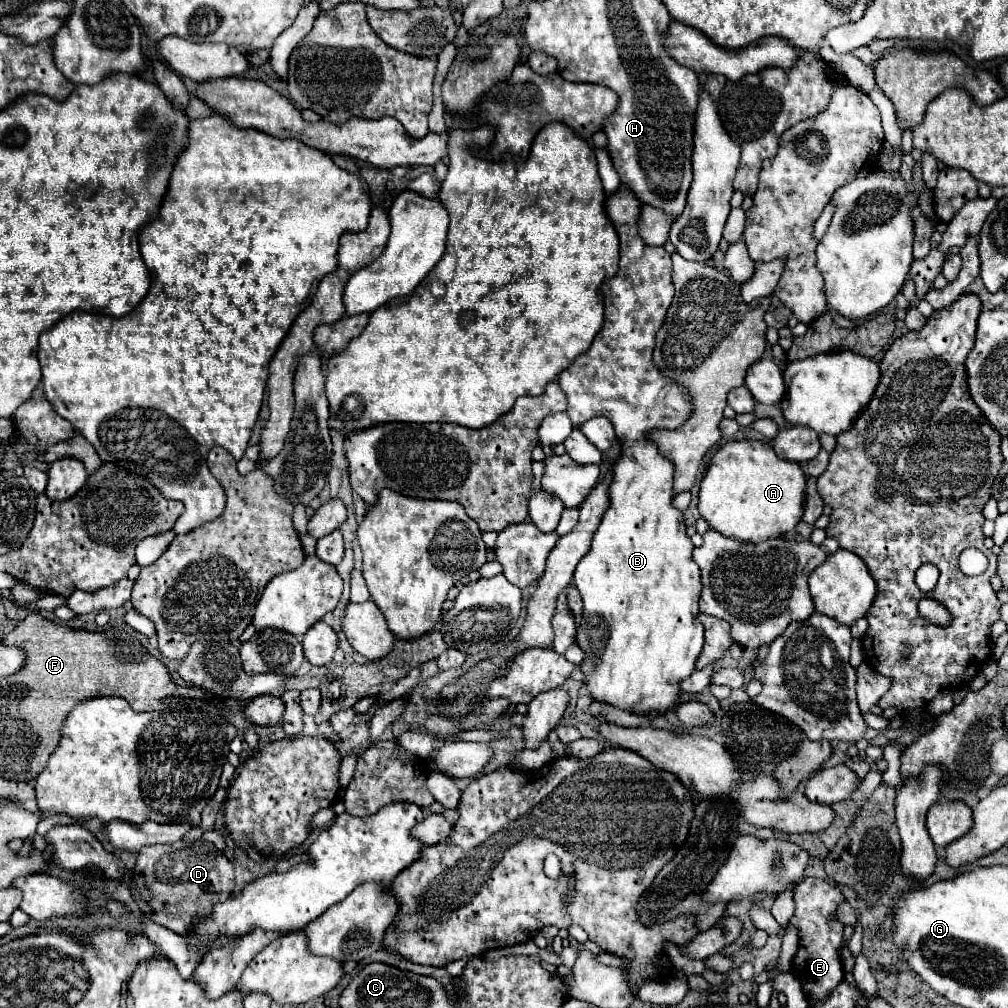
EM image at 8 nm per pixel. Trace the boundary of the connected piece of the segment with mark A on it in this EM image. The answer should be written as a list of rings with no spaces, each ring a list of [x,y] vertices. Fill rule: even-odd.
[[[795,425],[777,433],[773,449],[765,441],[733,441],[713,455],[699,491],[699,513],[711,529],[747,543],[761,543],[795,529],[805,503],[805,473],[797,463],[813,459],[821,443],[811,427]]]

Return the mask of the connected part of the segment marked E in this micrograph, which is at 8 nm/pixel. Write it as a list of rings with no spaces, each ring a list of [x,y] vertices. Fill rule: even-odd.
[[[803,879],[795,887],[793,893],[795,899],[795,915],[791,917],[791,925],[799,929],[801,935],[801,945],[799,951],[793,959],[793,973],[803,985],[803,991],[809,1001],[817,1001],[821,997],[827,997],[841,981],[843,981],[843,967],[841,967],[841,957],[839,949],[843,945],[843,923],[839,921],[829,921],[831,915],[835,915],[837,905],[845,901],[841,889],[829,881],[823,879]]]

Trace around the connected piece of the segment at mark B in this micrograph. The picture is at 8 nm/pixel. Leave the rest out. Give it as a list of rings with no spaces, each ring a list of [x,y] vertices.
[[[621,183],[615,193],[609,193],[605,197],[605,211],[607,211],[607,217],[611,219],[611,223],[613,223],[613,227],[617,231],[619,253],[621,253],[617,275],[607,279],[603,283],[603,287],[601,287],[603,303],[605,303],[605,323],[603,323],[603,329],[599,331],[599,335],[593,339],[591,347],[585,353],[581,353],[565,371],[559,373],[559,385],[561,385],[563,393],[567,395],[567,415],[571,417],[571,421],[587,421],[591,417],[603,415],[613,423],[615,433],[617,433],[619,443],[621,443],[621,455],[613,463],[613,479],[611,479],[611,485],[609,485],[609,507],[601,517],[601,523],[599,523],[599,527],[597,527],[597,531],[595,531],[595,535],[591,539],[591,547],[589,547],[587,555],[583,555],[583,559],[577,563],[577,569],[573,573],[575,587],[579,589],[581,599],[583,599],[583,619],[581,619],[581,627],[579,627],[579,633],[577,633],[577,645],[585,651],[585,661],[581,663],[581,671],[585,673],[585,685],[589,687],[593,699],[603,701],[603,703],[611,703],[617,709],[629,709],[633,713],[649,715],[649,713],[663,713],[663,711],[669,711],[669,709],[675,707],[677,695],[681,693],[679,681],[683,681],[685,677],[689,677],[695,671],[695,661],[697,661],[697,657],[701,653],[701,647],[703,647],[703,625],[697,619],[699,617],[697,603],[699,603],[699,595],[701,595],[701,579],[699,579],[699,567],[691,557],[693,543],[691,543],[691,539],[689,539],[689,535],[685,531],[687,527],[685,527],[683,511],[673,505],[673,497],[675,497],[673,495],[673,471],[675,469],[673,469],[673,463],[659,453],[657,445],[649,437],[651,431],[655,431],[655,429],[677,429],[677,427],[685,425],[685,421],[691,415],[693,405],[691,405],[689,389],[683,387],[683,385],[677,385],[671,379],[667,379],[653,363],[655,333],[661,329],[663,317],[667,315],[667,309],[669,309],[669,305],[673,301],[673,295],[675,295],[675,289],[673,289],[673,283],[671,283],[671,255],[663,247],[647,245],[641,239],[641,235],[639,235],[641,203],[639,203],[639,199],[635,199],[635,193],[631,193],[629,185]]]

